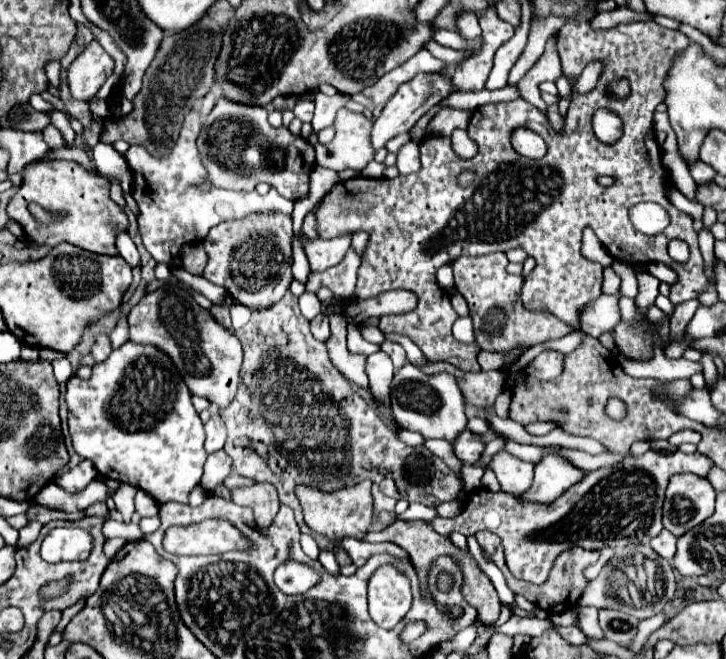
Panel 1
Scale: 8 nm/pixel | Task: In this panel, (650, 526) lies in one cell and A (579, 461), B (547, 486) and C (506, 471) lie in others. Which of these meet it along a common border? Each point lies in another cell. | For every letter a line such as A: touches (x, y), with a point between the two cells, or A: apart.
A: touches (608, 465)
B: touches (557, 497)
C: touches (510, 493)

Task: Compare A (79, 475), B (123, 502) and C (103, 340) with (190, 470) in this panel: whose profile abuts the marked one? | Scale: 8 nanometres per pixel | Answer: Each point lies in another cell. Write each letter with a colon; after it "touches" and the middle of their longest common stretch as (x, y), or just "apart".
A: touches (93, 465)
B: touches (131, 485)
C: touches (106, 358)

